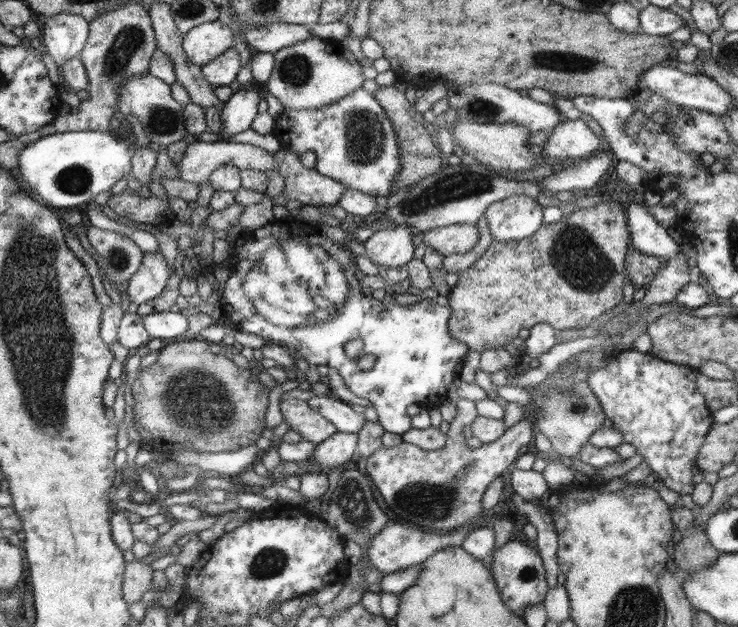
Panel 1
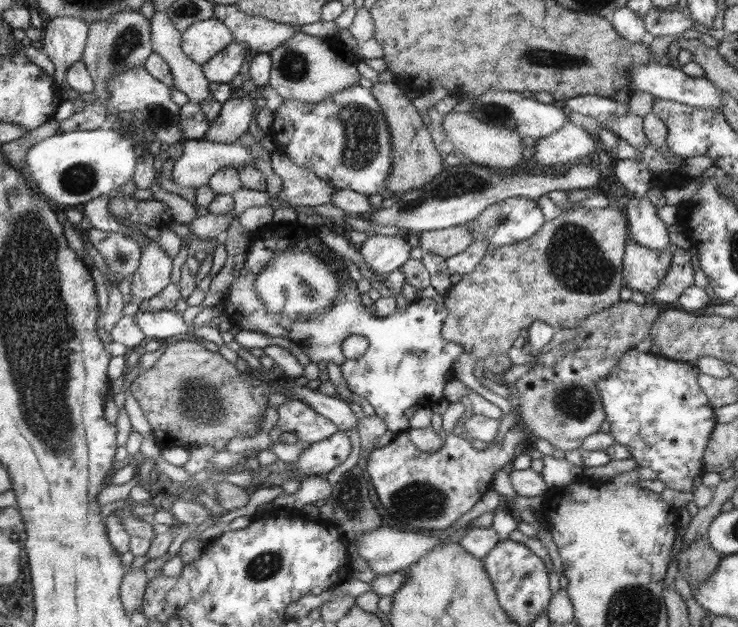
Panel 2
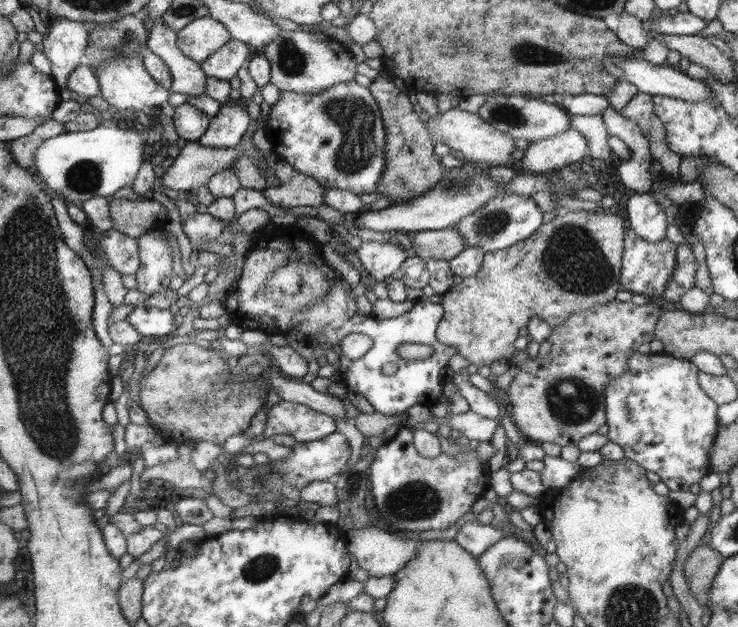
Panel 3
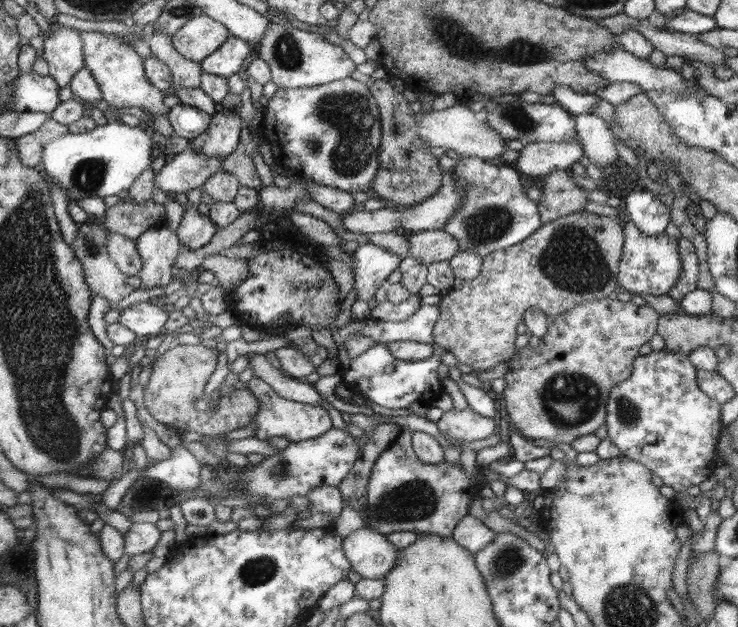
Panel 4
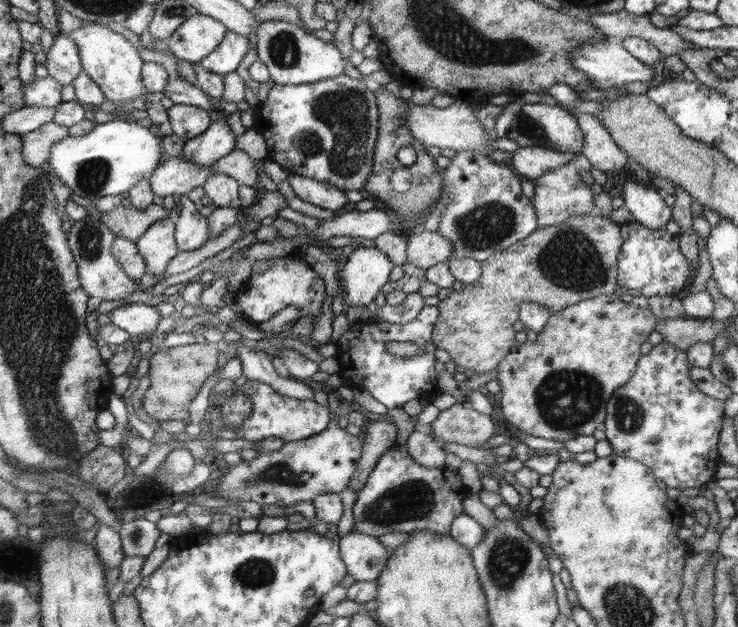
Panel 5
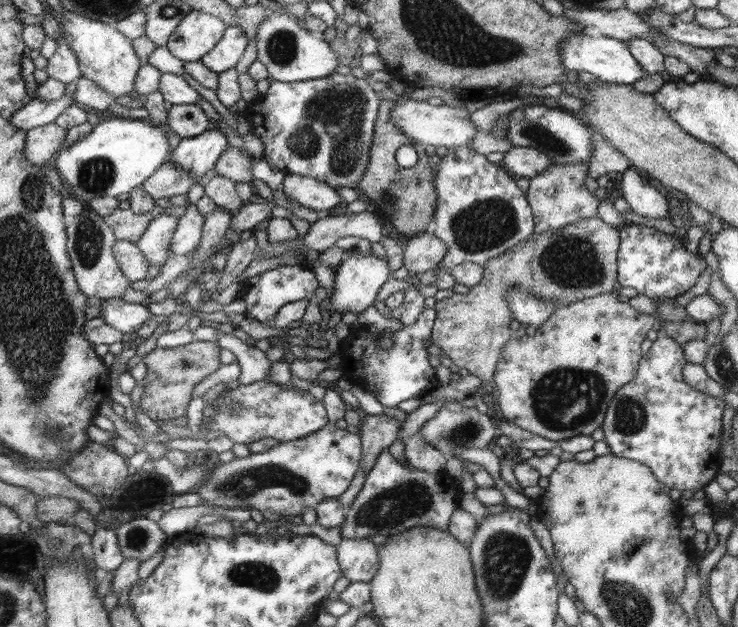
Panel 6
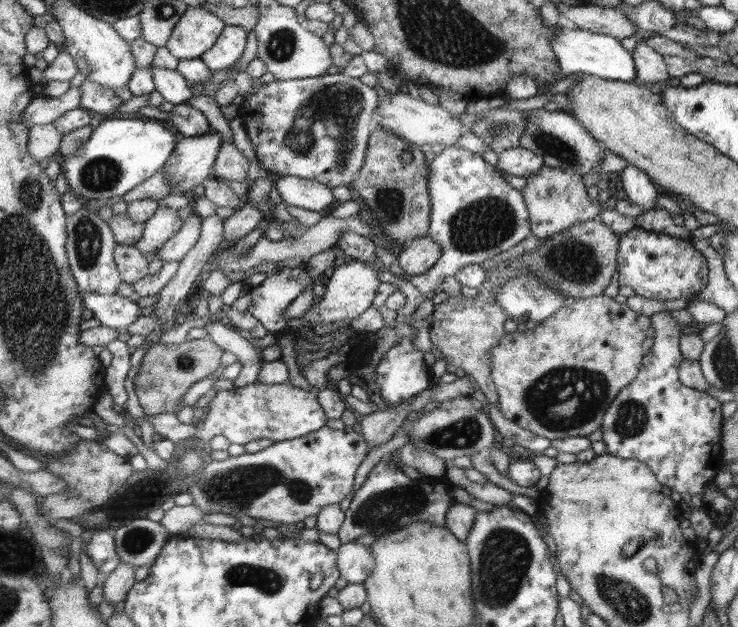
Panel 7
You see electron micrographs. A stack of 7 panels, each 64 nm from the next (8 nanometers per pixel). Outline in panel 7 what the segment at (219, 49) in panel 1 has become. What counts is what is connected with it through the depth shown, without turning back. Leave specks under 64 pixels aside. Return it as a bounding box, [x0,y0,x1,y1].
[165,7,226,60]

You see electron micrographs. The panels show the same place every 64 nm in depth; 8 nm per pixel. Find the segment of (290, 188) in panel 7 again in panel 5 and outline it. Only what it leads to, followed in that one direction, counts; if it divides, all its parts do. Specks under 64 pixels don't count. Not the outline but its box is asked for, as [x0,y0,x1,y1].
[288,174,351,210]

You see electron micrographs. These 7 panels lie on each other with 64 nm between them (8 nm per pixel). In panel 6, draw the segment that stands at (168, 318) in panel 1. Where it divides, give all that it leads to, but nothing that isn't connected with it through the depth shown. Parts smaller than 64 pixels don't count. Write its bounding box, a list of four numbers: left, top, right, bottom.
[98,298,152,336]

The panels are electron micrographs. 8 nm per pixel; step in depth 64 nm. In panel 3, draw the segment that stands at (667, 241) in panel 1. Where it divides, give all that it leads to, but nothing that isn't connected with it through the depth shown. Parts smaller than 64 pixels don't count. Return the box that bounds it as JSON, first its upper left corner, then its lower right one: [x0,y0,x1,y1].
[626,192,666,242]

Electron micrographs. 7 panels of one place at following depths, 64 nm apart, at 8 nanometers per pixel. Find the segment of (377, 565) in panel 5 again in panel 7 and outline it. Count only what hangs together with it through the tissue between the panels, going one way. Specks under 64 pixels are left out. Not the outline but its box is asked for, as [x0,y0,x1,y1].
[337,543,376,583]

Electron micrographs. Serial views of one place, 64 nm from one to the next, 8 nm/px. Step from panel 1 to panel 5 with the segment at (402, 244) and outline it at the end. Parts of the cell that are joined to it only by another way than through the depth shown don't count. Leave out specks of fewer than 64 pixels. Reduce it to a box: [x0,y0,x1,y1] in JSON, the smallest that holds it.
[342,246,393,307]

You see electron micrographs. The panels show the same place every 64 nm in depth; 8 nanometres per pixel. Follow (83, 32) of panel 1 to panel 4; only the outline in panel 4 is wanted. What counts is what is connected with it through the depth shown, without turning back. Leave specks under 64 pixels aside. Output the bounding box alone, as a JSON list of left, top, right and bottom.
[43,26,85,86]

